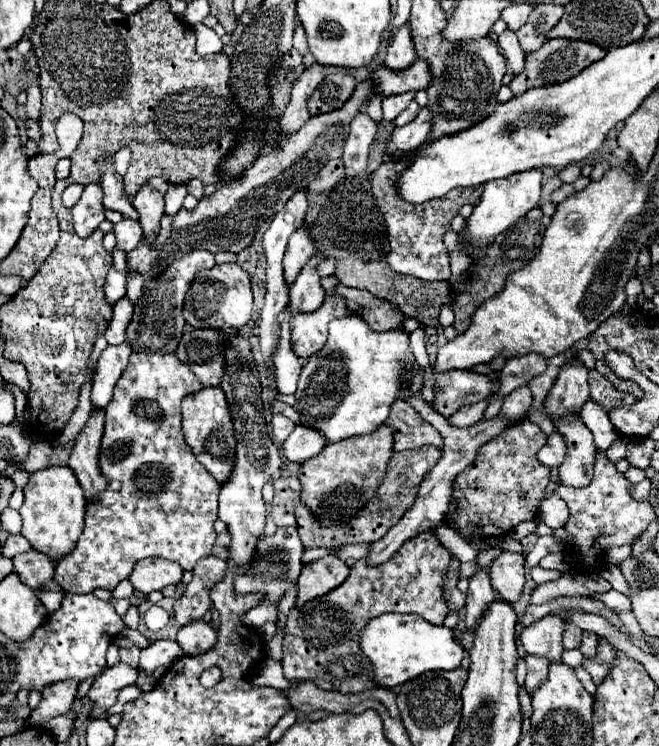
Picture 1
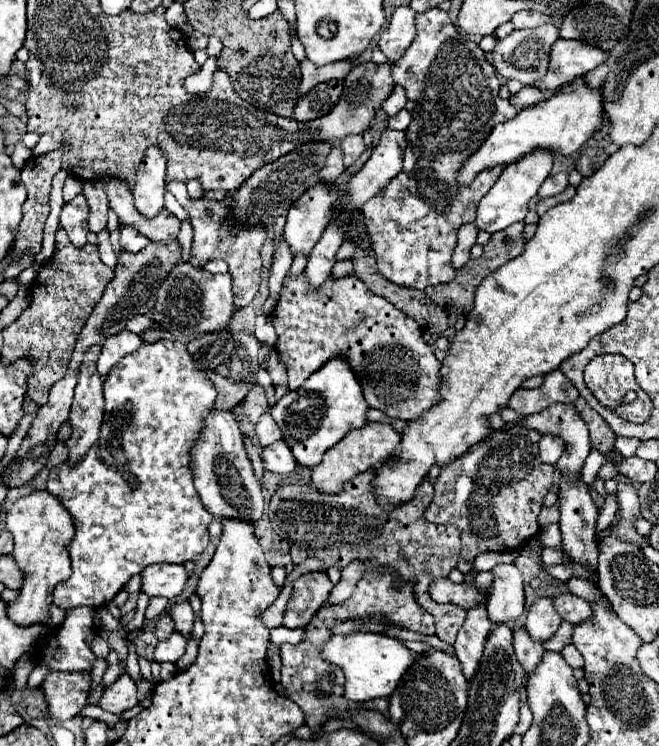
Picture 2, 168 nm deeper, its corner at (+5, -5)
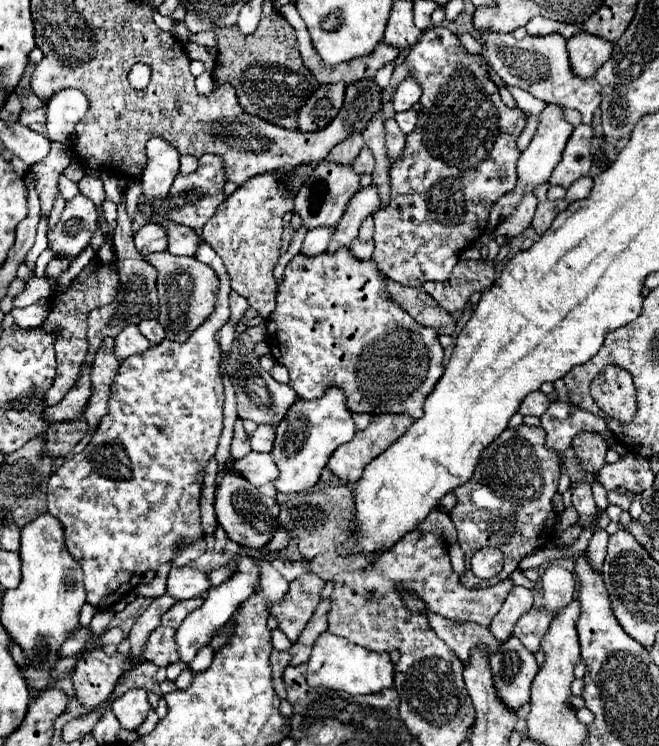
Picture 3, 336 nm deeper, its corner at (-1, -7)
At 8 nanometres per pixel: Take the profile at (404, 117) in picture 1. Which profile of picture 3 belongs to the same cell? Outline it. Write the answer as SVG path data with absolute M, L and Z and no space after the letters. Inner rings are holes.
M406 110L406 112L400 112L400 114L396 114L394 118L396 118L396 122L398 122L400 130L402 130L404 134L408 134L408 132L412 132L412 130L414 130L414 126L416 126L418 112L416 112L416 110Z

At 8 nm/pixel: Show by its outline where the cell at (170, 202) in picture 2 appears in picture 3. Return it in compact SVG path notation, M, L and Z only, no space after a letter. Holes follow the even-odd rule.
M204 240L196 258L208 264L220 282L212 316L184 344L164 340L144 354L126 358L112 384L110 410L100 420L90 444L80 454L64 460L48 478L48 512L60 520L66 548L84 570L88 602L98 610L112 608L142 582L146 570L158 570L160 564L180 554L176 542L184 540L184 546L188 546L204 536L200 526L200 490L208 460L216 454L224 406L224 388L218 370L222 350L214 334L230 318L228 296L232 288L222 258Z

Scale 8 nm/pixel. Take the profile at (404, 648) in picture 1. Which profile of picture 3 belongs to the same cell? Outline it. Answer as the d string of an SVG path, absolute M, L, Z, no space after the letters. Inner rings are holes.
M322 632L316 638L306 666L306 682L314 688L344 690L348 694L376 694L384 688L394 686L394 664L386 652L368 652L366 648L356 646L330 632Z

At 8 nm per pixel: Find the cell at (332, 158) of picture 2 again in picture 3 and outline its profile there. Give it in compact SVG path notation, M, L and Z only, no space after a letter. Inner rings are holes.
M356 132L352 136L348 136L346 140L342 140L340 144L336 144L330 154L328 154L328 160L332 162L338 162L338 164L352 164L352 160L360 154L360 150L364 148L364 140L362 140L362 134Z

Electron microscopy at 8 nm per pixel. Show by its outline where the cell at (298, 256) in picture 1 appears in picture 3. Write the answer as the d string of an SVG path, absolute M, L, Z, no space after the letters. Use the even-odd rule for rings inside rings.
M322 160L316 164L312 176L308 176L306 184L296 194L296 212L300 214L302 222L312 230L318 226L336 226L340 216L344 214L344 208L348 206L348 200L360 190L360 176L352 170L348 164L332 164L328 160Z

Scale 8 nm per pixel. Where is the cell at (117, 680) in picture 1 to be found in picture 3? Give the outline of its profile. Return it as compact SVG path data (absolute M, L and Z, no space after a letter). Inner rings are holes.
M128 690L124 696L114 700L112 710L116 718L120 720L122 728L126 730L138 730L138 726L146 720L150 704L146 702L144 690Z

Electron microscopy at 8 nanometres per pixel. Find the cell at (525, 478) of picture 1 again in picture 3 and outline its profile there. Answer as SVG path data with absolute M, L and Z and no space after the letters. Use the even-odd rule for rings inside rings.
M526 424L518 426L518 428L506 428L480 456L478 466L474 476L464 484L458 486L454 496L456 496L456 506L450 512L450 518L458 530L458 542L464 550L464 560L466 560L466 572L464 576L460 576L460 582L470 588L482 588L482 586L494 586L500 580L508 578L510 572L514 572L520 564L520 560L530 554L532 550L538 550L542 546L546 546L556 532L556 522L558 522L558 514L552 508L552 496L556 494L558 488L558 478L560 478L560 460L558 456L546 448L546 438L544 438L544 430L542 428L530 428ZM484 546L496 546L504 552L506 562L504 562L504 572L500 572L498 576L490 578L490 580L480 580L472 574L470 570L470 558L476 550L484 548Z

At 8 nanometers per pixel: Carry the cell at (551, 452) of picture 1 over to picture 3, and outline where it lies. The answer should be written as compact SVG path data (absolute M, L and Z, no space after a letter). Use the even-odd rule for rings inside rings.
M552 402L540 420L546 430L546 446L554 452L568 450L578 432L600 432L608 446L616 444L616 438L608 430L604 418L568 402Z

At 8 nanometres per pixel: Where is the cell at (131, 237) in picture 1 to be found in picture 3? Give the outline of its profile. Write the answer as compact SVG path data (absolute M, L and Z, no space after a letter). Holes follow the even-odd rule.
M146 224L140 228L140 232L136 232L134 236L136 248L142 254L150 254L150 252L164 252L168 246L168 234L164 232L164 226L158 224Z

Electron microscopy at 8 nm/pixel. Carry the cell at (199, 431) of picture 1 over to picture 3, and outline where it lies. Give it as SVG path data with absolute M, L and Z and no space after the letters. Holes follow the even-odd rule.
M228 470L224 474L222 484L216 490L214 508L216 508L218 524L226 530L226 534L232 542L236 542L240 546L248 546L248 548L264 548L280 526L280 520L278 520L280 506L278 506L278 502L274 502L274 506L270 506L268 502L272 504L270 498L266 498L266 504L262 502L262 494L256 490L256 486L252 486L242 476L236 476L232 470Z

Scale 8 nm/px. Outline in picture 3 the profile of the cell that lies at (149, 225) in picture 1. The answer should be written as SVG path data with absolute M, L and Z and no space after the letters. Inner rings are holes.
M150 138L146 142L148 164L142 172L142 192L148 200L164 198L178 174L180 154L164 138Z

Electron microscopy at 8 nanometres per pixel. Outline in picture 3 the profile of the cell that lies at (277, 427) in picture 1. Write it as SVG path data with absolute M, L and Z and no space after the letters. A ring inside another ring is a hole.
M260 424L250 436L250 448L256 452L270 452L274 444L274 436L276 436L276 430L272 426Z

